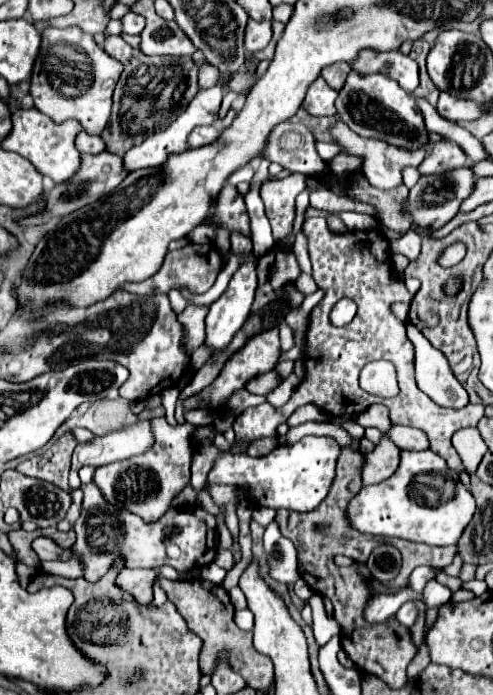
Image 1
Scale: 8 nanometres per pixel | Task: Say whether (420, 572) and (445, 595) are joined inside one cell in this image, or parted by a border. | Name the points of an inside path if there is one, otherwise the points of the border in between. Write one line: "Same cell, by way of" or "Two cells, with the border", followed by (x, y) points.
Two cells, with the border (422, 594), (425, 590), (426, 584), (431, 579), (435, 578)

